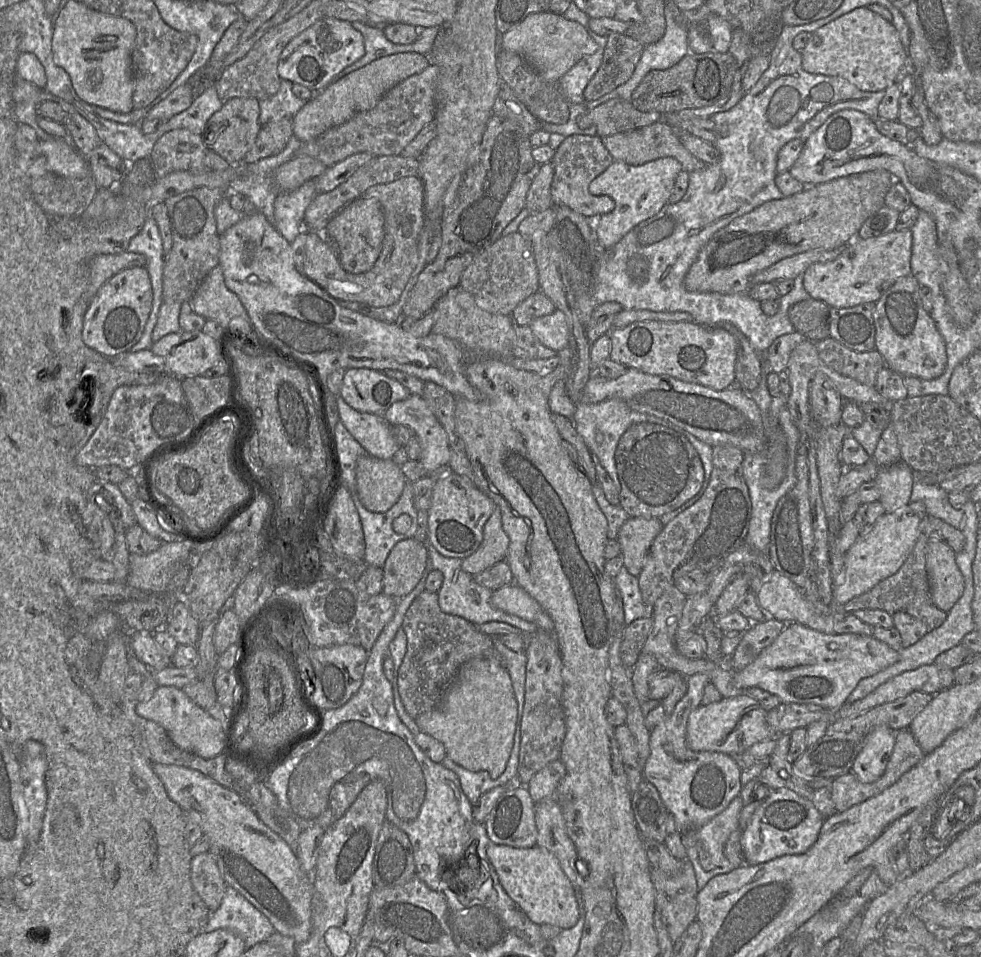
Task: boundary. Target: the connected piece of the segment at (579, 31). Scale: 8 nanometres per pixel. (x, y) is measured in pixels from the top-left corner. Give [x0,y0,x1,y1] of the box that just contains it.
[502,12,598,82]

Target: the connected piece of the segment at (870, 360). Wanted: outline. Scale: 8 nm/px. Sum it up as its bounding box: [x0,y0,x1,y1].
[814,337,886,387]

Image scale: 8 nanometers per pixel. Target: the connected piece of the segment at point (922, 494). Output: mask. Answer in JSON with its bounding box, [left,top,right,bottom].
[910,473,964,529]

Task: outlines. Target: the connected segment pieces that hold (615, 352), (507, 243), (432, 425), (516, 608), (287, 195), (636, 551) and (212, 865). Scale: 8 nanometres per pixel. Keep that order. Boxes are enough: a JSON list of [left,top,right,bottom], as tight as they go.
[[609,321,736,390],[459,232,540,315],[382,395,451,475],[493,583,554,633],[273,179,317,243],[619,517,663,576],[190,852,226,913]]

